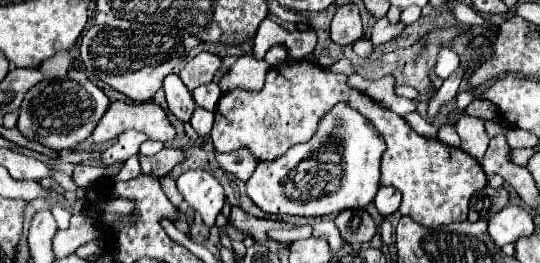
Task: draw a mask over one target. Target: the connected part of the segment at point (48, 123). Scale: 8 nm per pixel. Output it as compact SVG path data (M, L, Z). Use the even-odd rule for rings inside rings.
M69 70L63 78L35 84L19 108L19 132L29 140L47 140L51 148L73 148L91 136L95 124L107 110L109 98L81 70Z

